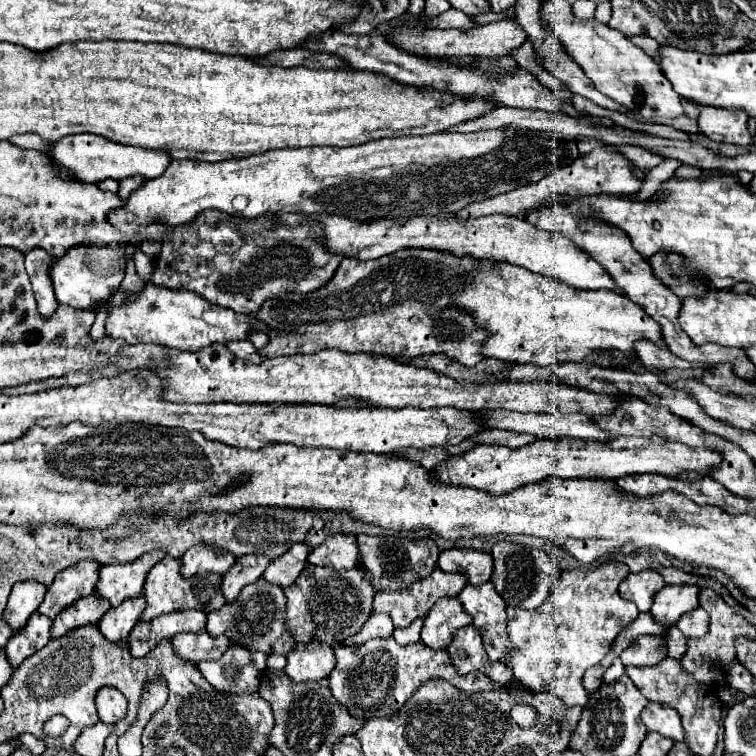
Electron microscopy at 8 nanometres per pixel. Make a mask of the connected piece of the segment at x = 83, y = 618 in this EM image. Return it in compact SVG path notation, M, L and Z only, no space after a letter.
M97 593L83 597L57 615L57 619L53 621L53 627L51 627L51 635L61 637L75 627L95 625L95 623L99 623L99 619L103 617L103 613L109 607L111 605L107 605L107 601L103 601L103 597L99 597Z

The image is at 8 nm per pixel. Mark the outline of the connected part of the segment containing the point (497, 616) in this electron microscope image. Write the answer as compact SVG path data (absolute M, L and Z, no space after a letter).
M487 581L483 585L465 585L457 595L465 611L473 617L473 625L483 637L485 651L491 661L503 659L511 651L511 641L507 641L507 603L495 587Z

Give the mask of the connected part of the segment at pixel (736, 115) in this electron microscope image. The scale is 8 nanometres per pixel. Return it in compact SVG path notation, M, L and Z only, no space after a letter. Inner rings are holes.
M701 107L699 115L701 131L717 143L733 143L749 147L753 143L753 135L749 131L749 115L743 111L729 111L729 109L707 109Z

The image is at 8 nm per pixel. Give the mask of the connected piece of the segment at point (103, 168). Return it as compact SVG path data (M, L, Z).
M91 133L69 135L69 137L63 137L55 143L51 143L49 157L51 157L51 161L55 161L55 165L59 165L59 169L67 169L71 179L77 179L83 183L99 183L109 177L119 181L119 179L125 179L131 175L143 175L147 179L155 179L171 163L169 153L165 153L165 151L149 151L143 147L119 145L119 143L107 141L99 135L91 135Z

